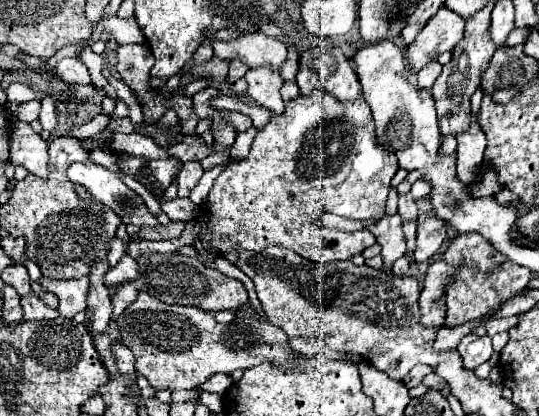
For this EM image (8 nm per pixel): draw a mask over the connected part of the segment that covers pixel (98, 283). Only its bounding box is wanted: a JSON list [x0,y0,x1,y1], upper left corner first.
[88,258,112,334]

